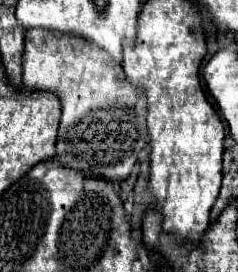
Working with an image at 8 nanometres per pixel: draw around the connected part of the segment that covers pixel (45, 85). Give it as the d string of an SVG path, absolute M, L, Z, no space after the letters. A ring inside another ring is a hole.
M25 32L25 52L23 52L23 88L27 92L51 92L61 102L61 124L57 138L55 160L61 166L85 172L107 182L123 182L135 162L139 152L147 142L145 128L145 100L139 88L131 88L125 82L123 72L115 62L107 62L107 54L99 48L91 48L85 40L73 36L51 36L49 32Z

